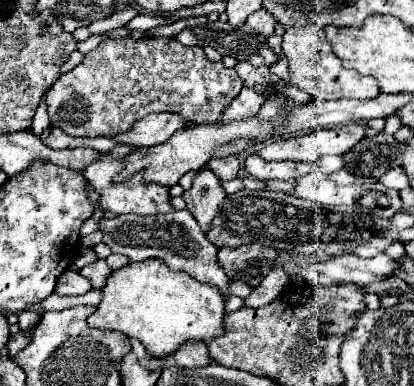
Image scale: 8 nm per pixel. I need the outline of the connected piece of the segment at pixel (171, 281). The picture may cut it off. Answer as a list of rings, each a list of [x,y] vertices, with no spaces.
[[[148,259],[144,263],[130,263],[128,267],[122,267],[120,271],[108,277],[108,283],[104,285],[102,291],[104,291],[104,299],[98,305],[96,313],[88,317],[88,325],[98,329],[120,331],[126,337],[138,339],[146,347],[146,353],[154,359],[172,355],[174,351],[178,351],[178,347],[182,347],[188,341],[204,343],[224,335],[224,295],[220,293],[220,289],[212,285],[204,285],[192,279],[190,275],[174,273],[168,269],[166,263],[160,263],[156,259]]]

